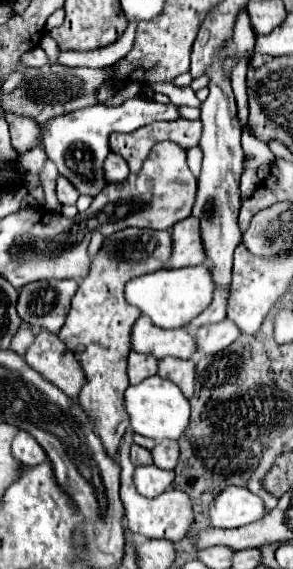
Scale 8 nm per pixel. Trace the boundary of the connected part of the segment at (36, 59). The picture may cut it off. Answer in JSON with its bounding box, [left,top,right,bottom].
[21,47,47,67]

